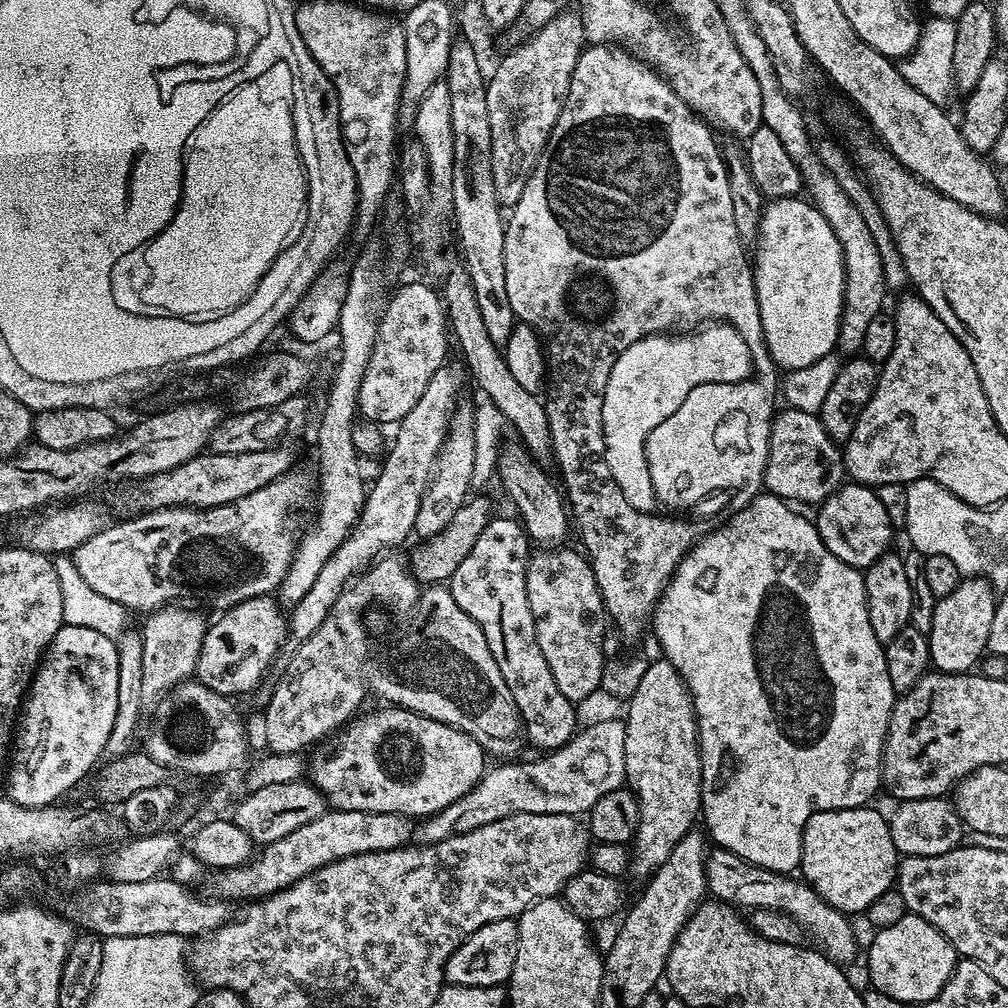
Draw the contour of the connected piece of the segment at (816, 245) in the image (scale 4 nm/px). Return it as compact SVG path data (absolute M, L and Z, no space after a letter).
M784 197L781 200L769 199L763 205L762 215L760 218L760 231L756 233L754 241L756 248L756 256L754 252L754 267L752 269L752 278L756 287L756 298L758 300L758 314L762 320L762 334L764 341L770 352L770 358L774 361L777 369L796 371L800 367L810 366L817 362L820 358L826 358L834 352L837 347L836 339L838 338L838 330L840 329L840 319L842 318L842 310L844 309L844 251L838 242L838 238L834 234L834 230L830 226L830 222L826 222L826 218L814 205L807 199L792 197Z

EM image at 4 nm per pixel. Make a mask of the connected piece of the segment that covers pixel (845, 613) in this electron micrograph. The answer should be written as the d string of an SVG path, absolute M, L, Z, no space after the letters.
M757 494L742 510L732 512L721 528L705 531L688 549L688 555L681 558L680 565L656 603L650 621L651 631L656 631L656 640L664 651L661 652L663 659L669 660L678 670L692 696L696 738L700 742L700 811L710 840L712 835L711 843L738 854L738 858L754 866L785 874L799 869L802 834L806 822L815 812L863 808L876 791L881 791L880 760L884 756L884 739L892 705L898 699L898 693L890 686L884 644L874 636L870 626L861 569L851 568L846 562L834 558L834 554L826 550L815 523L809 517L807 520L799 516L795 510L791 503L779 496Z

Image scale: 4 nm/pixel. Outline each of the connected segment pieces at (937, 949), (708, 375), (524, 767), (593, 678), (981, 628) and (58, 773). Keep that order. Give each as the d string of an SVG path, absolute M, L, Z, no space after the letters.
M907 915L894 926L886 926L875 933L872 945L868 948L868 976L872 979L871 987L875 991L886 994L895 1000L906 1002L910 1006L919 1006L922 1002L930 1002L946 986L950 974L958 963L956 948L930 922L921 916Z
M708 322L683 334L644 336L626 350L622 350L622 354L617 356L614 366L608 371L608 381L604 383L604 461L618 490L622 490L622 498L626 498L626 502L630 502L634 510L655 513L658 508L655 488L651 484L650 470L647 469L644 454L644 443L647 442L652 426L661 419L670 418L675 410L674 402L678 402L680 396L684 396L691 386L701 385L702 382L738 383L749 379L753 372L750 346L746 346L742 334L738 334L734 326L723 322Z
M596 720L589 728L583 728L561 748L537 755L540 756L537 760L500 762L495 765L497 768L489 767L479 782L465 796L458 798L458 802L450 802L450 806L440 812L423 817L412 829L412 840L416 844L442 842L514 814L583 817L602 794L610 794L610 790L621 787L626 780L624 720Z
M568 547L536 550L529 555L526 566L526 602L530 602L530 614L534 618L534 630L538 646L542 650L542 658L546 658L546 666L550 666L550 674L554 674L554 682L558 682L558 690L562 690L562 694L566 694L568 700L579 702L587 696L594 695L595 692L597 694L601 687L606 665L606 657L604 658L606 613L591 564L579 551L576 553L574 549Z
M984 577L961 579L959 586L955 587L950 594L937 599L931 630L927 633L929 661L937 671L966 674L973 669L971 668L973 665L975 667L981 661L987 651L991 620L994 619L997 599L995 588Z
M65 624L49 644L22 701L18 727L14 732L14 747L7 765L7 799L27 808L55 805L59 801L56 799L66 795L88 771L91 773L104 756L106 738L110 738L110 730L114 726L114 714L118 714L117 641L85 626Z

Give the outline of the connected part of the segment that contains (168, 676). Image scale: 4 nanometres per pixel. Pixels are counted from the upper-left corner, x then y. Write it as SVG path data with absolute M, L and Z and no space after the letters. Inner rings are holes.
M165 606L157 608L145 619L148 620L142 627L142 694L145 701L163 697L195 673L196 665L200 663L203 636L210 624L208 620L204 621L202 613L192 608L195 607Z

